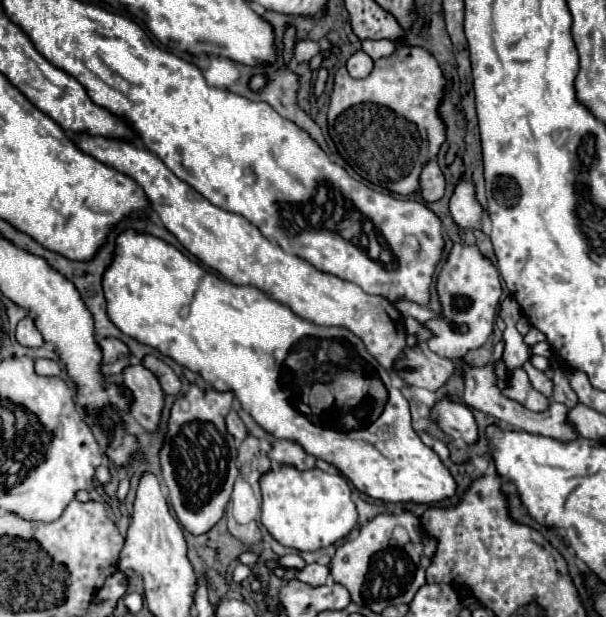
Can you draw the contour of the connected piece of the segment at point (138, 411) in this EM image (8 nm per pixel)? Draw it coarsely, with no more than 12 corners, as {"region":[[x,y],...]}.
{"region":[[128,365],[120,385],[130,415],[156,431],[164,393],[144,365]]}

